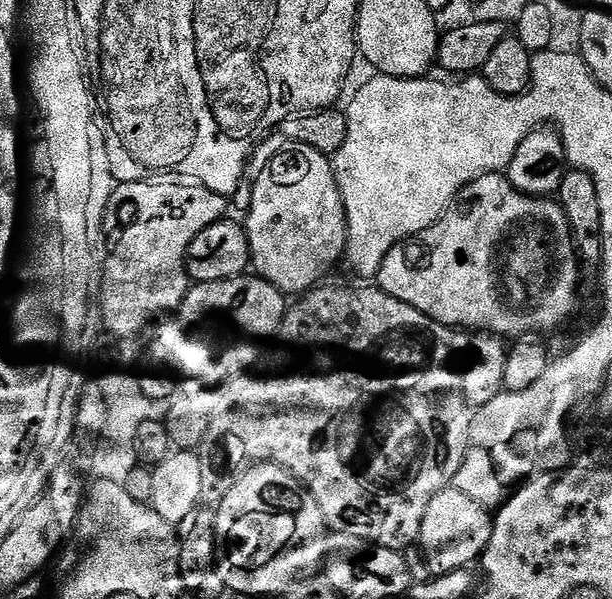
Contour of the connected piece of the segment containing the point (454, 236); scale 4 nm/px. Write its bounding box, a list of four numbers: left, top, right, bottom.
[377,173,581,341]

